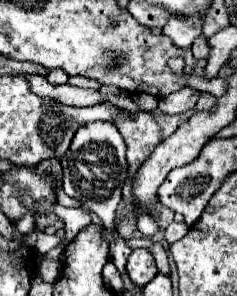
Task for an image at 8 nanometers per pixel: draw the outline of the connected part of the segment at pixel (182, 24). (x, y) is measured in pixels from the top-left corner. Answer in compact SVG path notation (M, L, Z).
M171 16L169 22L163 26L163 34L169 36L175 46L191 48L193 40L201 36L203 16Z

